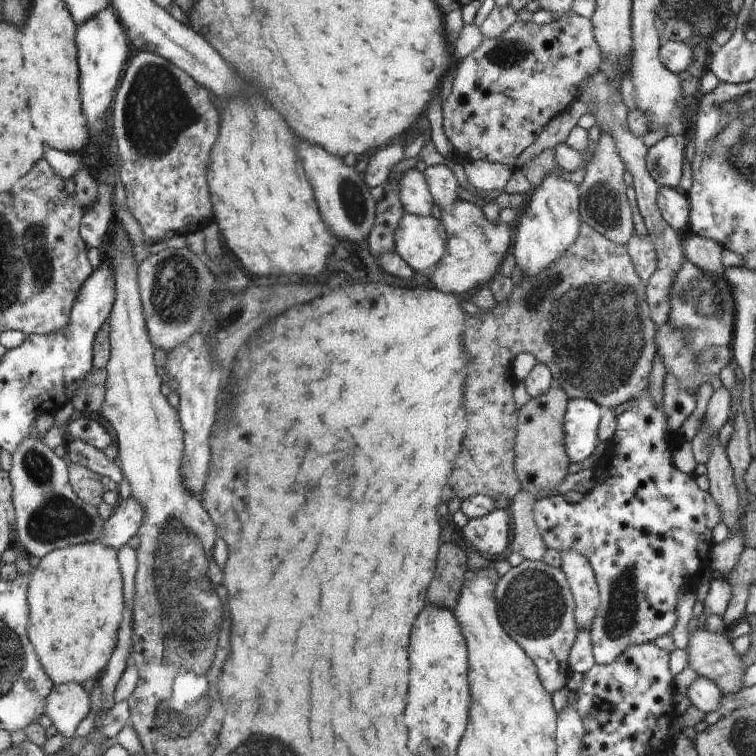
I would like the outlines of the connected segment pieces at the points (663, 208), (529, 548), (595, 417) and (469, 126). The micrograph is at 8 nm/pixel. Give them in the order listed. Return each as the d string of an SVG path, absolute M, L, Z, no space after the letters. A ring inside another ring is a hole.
M658 186L658 196L656 196L656 206L660 210L660 216L664 222L680 234L687 224L689 224L689 214L692 210L686 194L677 188Z
M521 490L518 496L510 500L508 508L514 517L514 542L510 544L509 550L529 561L542 561L546 550L549 549L534 522L536 500L530 492Z
M569 399L565 412L565 448L570 462L582 462L598 446L600 408L590 399Z
M571 11L550 23L517 20L502 36L484 38L484 42L458 61L450 89L445 91L443 108L444 132L456 149L474 160L486 160L515 168L524 152L541 136L553 119L576 100L578 90L592 79L600 66L600 48L592 34L590 19Z

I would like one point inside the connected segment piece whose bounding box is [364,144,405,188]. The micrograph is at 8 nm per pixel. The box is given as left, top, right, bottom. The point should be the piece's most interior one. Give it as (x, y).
(380, 166)

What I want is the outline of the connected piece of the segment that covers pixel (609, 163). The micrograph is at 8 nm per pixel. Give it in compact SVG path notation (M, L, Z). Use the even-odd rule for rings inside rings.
M601 130L590 162L587 164L586 174L581 182L581 215L582 222L602 233L602 236L614 241L614 244L625 245L635 234L632 223L632 211L626 198L626 184L624 184L625 166L618 154L614 138Z

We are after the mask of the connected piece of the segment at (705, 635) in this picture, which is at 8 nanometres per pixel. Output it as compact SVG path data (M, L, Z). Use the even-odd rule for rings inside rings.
M703 625L697 628L692 635L689 636L688 648L689 666L699 674L705 676L708 680L713 680L714 684L721 688L724 696L734 696L738 692L746 688L745 671L746 666L742 662L742 655L737 652L734 643L731 642L728 634L718 634L707 631Z

